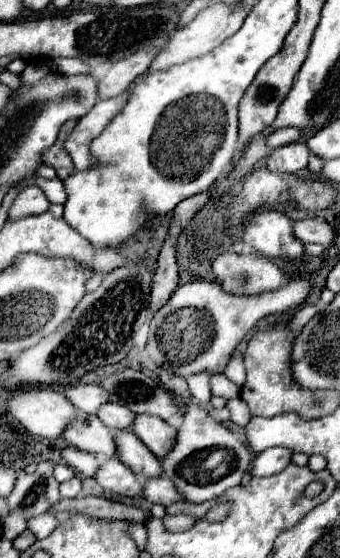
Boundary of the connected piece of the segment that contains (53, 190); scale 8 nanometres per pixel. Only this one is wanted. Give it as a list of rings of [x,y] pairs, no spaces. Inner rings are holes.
[[[32,178],[32,184],[40,186],[40,188],[44,190],[44,194],[48,196],[50,202],[54,202],[54,204],[64,204],[66,194],[64,194],[64,184],[62,184],[60,178],[54,178],[54,180],[44,180],[44,178],[36,178],[36,180],[34,180],[34,178]]]

